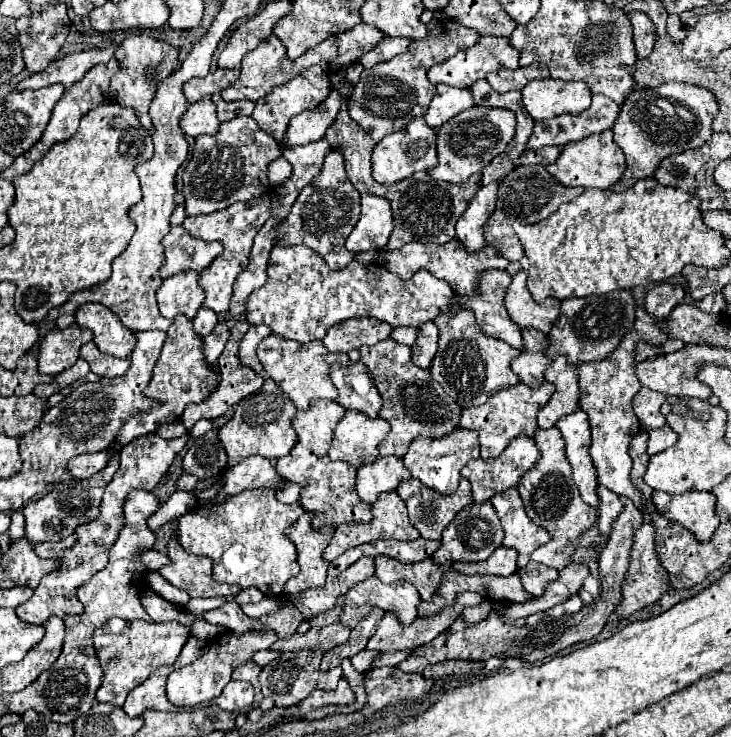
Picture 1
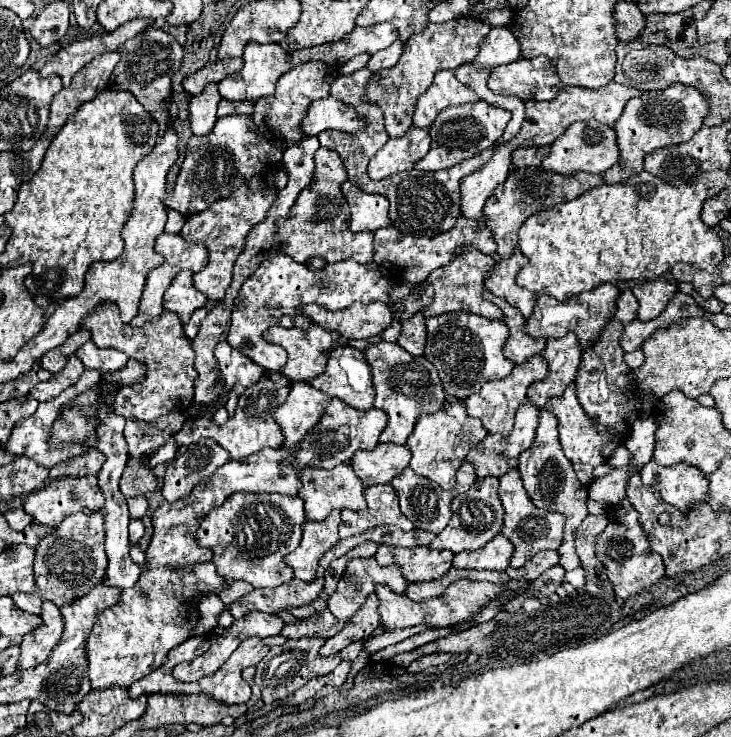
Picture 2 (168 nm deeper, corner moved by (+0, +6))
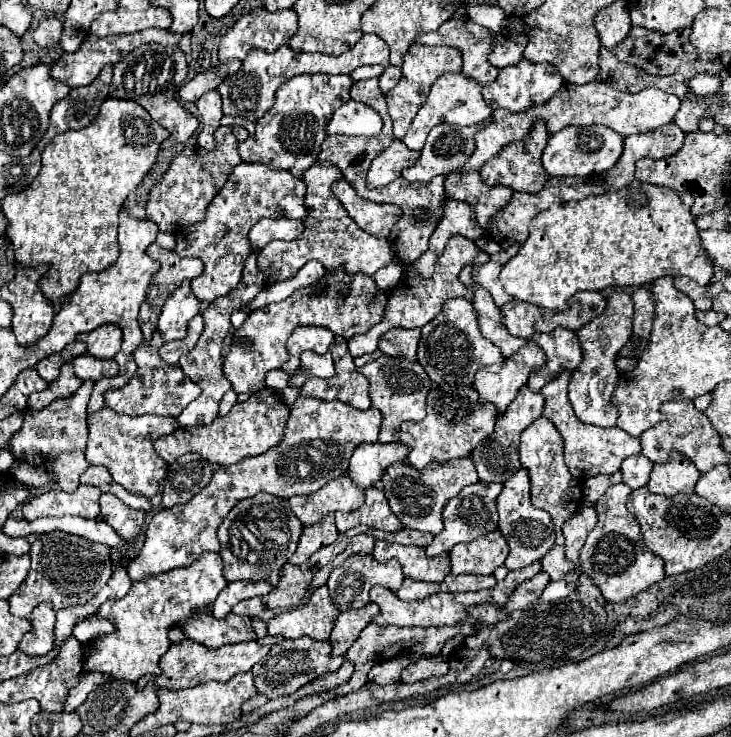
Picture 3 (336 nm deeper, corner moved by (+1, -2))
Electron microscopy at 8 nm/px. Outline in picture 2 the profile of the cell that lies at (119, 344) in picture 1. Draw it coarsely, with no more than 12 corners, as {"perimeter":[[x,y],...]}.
{"perimeter":[[104,302],[84,318],[98,348],[146,366],[114,412],[152,422],[186,412],[194,350],[176,314],[132,328]]}

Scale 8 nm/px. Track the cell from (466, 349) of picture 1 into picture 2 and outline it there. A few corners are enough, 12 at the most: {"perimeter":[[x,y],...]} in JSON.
{"perimeter":[[468,312],[426,318],[424,356],[452,398],[514,364],[508,328]]}

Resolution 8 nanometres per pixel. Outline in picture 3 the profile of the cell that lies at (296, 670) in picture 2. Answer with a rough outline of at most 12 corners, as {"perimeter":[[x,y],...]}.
{"perimeter":[[283,640],[251,670],[257,694],[289,696],[343,658],[329,642]]}

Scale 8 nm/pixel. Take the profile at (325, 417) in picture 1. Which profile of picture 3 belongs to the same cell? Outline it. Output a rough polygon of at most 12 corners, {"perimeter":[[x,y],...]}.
{"perimeter":[[351,478],[331,480],[309,496],[289,498],[303,526],[333,512],[355,512],[365,492]]}

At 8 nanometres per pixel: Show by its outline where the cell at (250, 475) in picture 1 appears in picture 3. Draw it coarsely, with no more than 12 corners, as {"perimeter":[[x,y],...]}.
{"perimeter":[[299,396],[281,446],[217,468],[151,518],[127,566],[145,580],[219,550],[259,492],[313,494],[377,442],[379,410]]}

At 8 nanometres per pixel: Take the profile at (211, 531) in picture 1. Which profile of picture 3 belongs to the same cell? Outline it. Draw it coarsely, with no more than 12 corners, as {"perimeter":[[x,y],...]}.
{"perimeter":[[241,500],[219,526],[223,574],[279,586],[303,524],[289,500]]}

